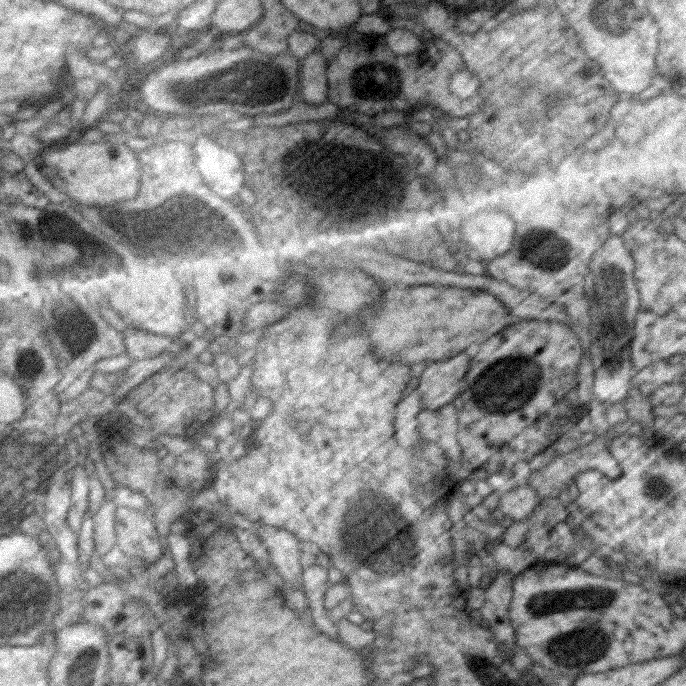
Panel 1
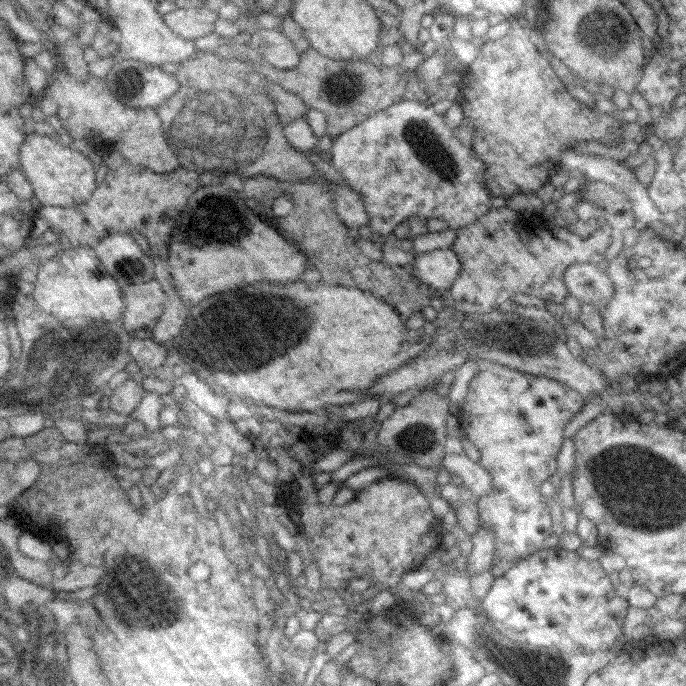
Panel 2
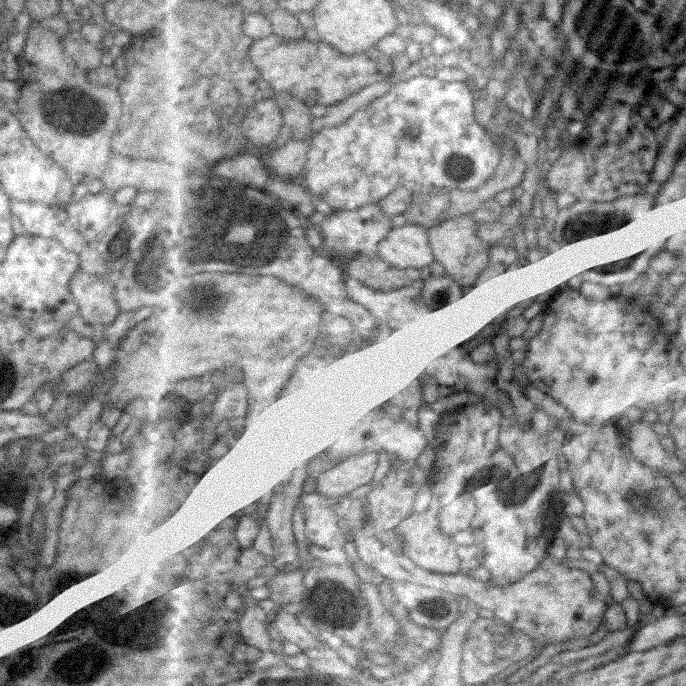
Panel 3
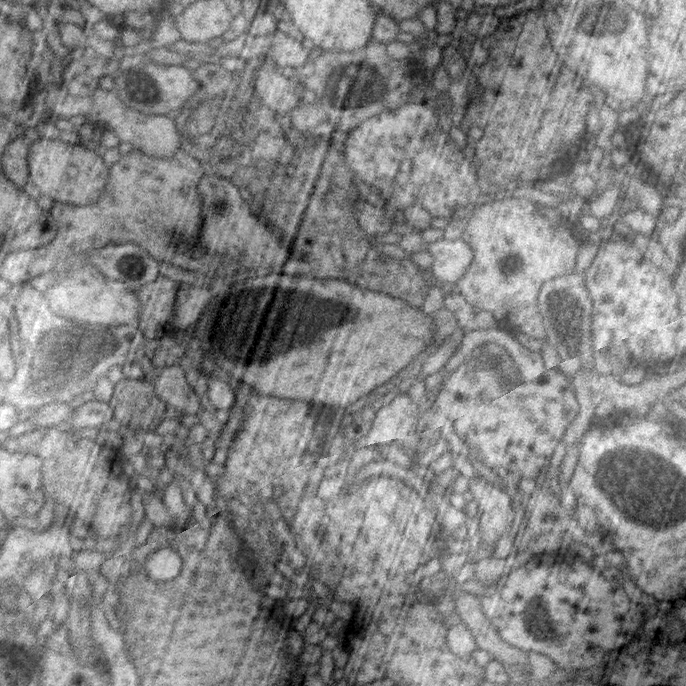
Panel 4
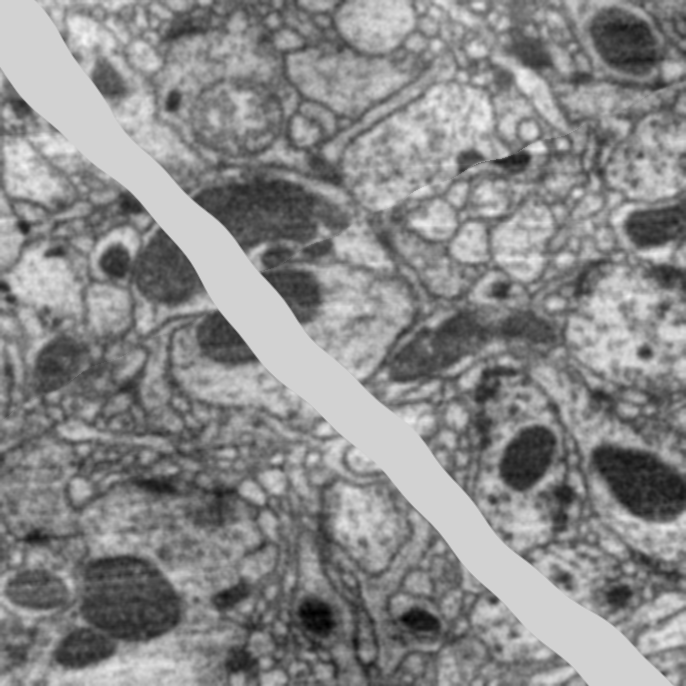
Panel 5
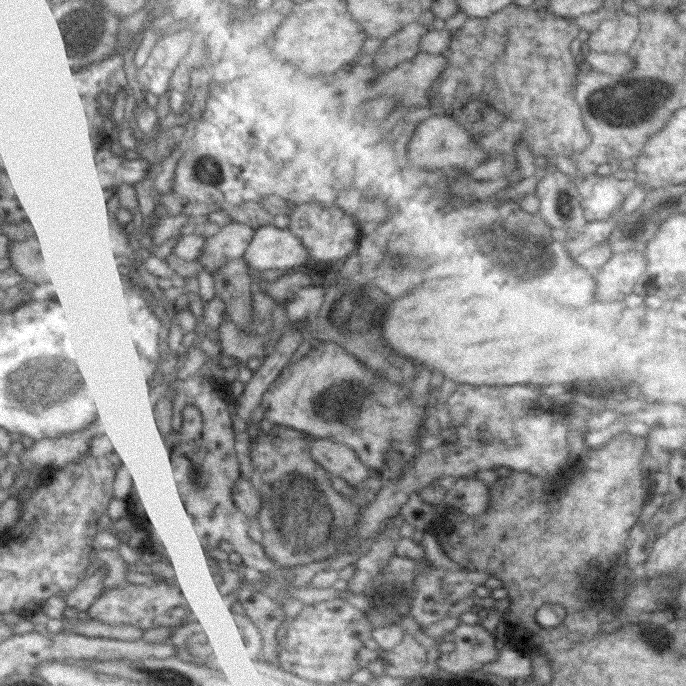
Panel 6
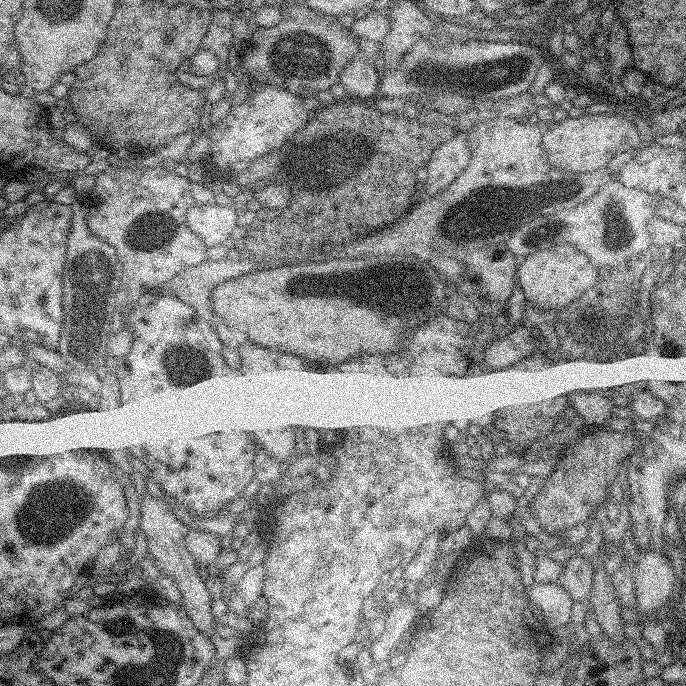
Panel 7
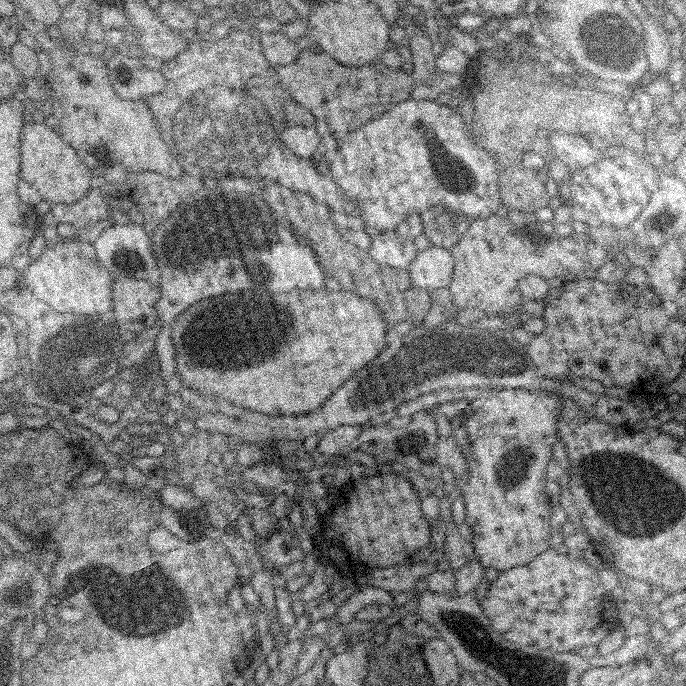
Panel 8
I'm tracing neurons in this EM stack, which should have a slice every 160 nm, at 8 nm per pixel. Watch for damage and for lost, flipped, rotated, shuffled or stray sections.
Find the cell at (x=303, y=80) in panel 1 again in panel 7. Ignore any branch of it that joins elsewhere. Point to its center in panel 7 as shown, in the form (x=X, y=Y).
(x=361, y=80)

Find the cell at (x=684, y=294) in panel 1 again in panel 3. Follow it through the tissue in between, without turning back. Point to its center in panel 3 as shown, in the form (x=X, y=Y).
(x=607, y=360)

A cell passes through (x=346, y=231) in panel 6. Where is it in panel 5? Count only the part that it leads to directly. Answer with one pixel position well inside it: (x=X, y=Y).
(x=434, y=220)

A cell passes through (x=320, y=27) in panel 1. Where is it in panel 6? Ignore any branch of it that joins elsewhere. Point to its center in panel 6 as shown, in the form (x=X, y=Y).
(x=317, y=35)

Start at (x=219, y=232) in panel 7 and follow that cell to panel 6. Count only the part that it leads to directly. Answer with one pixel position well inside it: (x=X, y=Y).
(x=271, y=248)

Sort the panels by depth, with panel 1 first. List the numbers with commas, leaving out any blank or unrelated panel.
1, 7, 4, 2, 8, 5, 3, 6

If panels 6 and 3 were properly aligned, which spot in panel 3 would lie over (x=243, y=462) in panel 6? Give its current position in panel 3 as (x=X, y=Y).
(x=432, y=486)

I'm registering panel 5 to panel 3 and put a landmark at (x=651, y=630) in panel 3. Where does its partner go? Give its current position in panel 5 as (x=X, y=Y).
(x=657, y=604)

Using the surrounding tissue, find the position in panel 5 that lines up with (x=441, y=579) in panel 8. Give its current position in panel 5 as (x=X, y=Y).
(x=431, y=591)

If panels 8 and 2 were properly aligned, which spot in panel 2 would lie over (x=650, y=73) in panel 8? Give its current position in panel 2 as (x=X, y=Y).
(x=646, y=76)

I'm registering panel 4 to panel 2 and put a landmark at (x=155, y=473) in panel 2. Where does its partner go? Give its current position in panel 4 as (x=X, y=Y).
(x=158, y=471)

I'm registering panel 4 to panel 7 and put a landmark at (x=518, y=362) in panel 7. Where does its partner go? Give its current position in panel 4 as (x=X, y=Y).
(x=149, y=387)

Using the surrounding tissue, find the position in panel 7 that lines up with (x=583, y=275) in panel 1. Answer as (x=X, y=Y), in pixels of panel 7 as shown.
(x=112, y=253)

